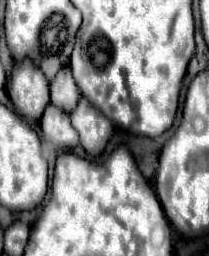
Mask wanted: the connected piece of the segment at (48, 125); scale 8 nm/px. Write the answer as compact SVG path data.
M48 105L48 109L44 111L40 127L44 139L50 141L58 151L66 151L78 145L76 129L72 129L70 117L64 111L56 109L54 105Z

